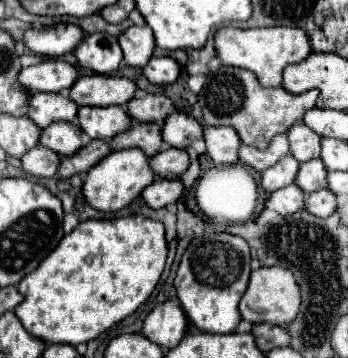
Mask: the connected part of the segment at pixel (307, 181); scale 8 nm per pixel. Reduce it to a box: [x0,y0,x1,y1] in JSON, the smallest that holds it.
[296,158,326,192]

